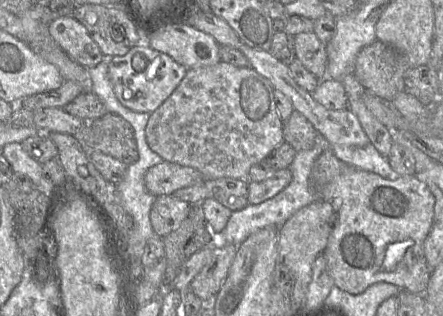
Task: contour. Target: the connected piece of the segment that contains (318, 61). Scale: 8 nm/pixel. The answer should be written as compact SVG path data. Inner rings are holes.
M314 32L294 36L296 59L319 80L326 78L327 53L324 45Z

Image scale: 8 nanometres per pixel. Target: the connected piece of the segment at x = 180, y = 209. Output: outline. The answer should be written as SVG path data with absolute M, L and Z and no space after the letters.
M159 196L150 211L150 221L156 235L164 238L176 230L188 217L192 205L176 197Z

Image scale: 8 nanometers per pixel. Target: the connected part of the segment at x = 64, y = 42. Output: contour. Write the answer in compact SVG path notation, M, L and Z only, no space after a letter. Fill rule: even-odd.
M74 16L59 17L47 26L57 44L80 65L93 68L105 58L87 28Z

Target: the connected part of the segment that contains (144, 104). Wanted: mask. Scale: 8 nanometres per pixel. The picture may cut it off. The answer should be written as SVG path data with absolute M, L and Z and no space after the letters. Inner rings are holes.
M136 45L125 55L112 57L109 63L109 77L118 100L133 111L150 114L173 93L186 72L183 65L149 45Z

